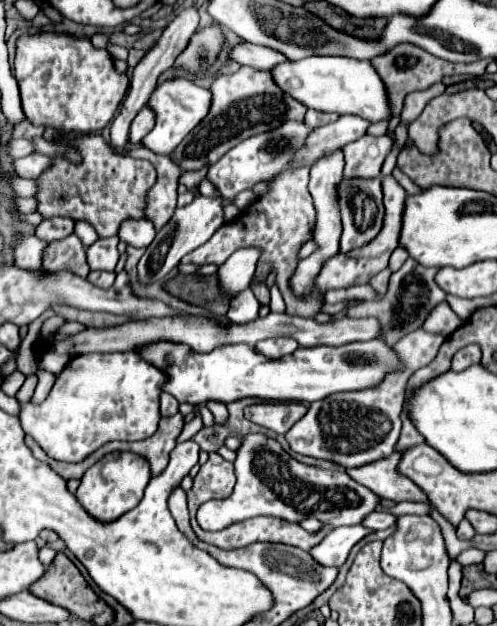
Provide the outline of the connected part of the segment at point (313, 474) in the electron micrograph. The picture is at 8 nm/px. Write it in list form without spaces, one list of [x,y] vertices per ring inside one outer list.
[[[253,432],[241,438],[235,458],[237,484],[229,498],[209,500],[199,506],[197,522],[203,530],[223,530],[233,522],[265,514],[287,522],[301,522],[303,518],[317,518],[331,526],[359,524],[381,506],[381,498],[357,484],[343,470],[325,470],[307,466],[291,458],[275,438]]]

